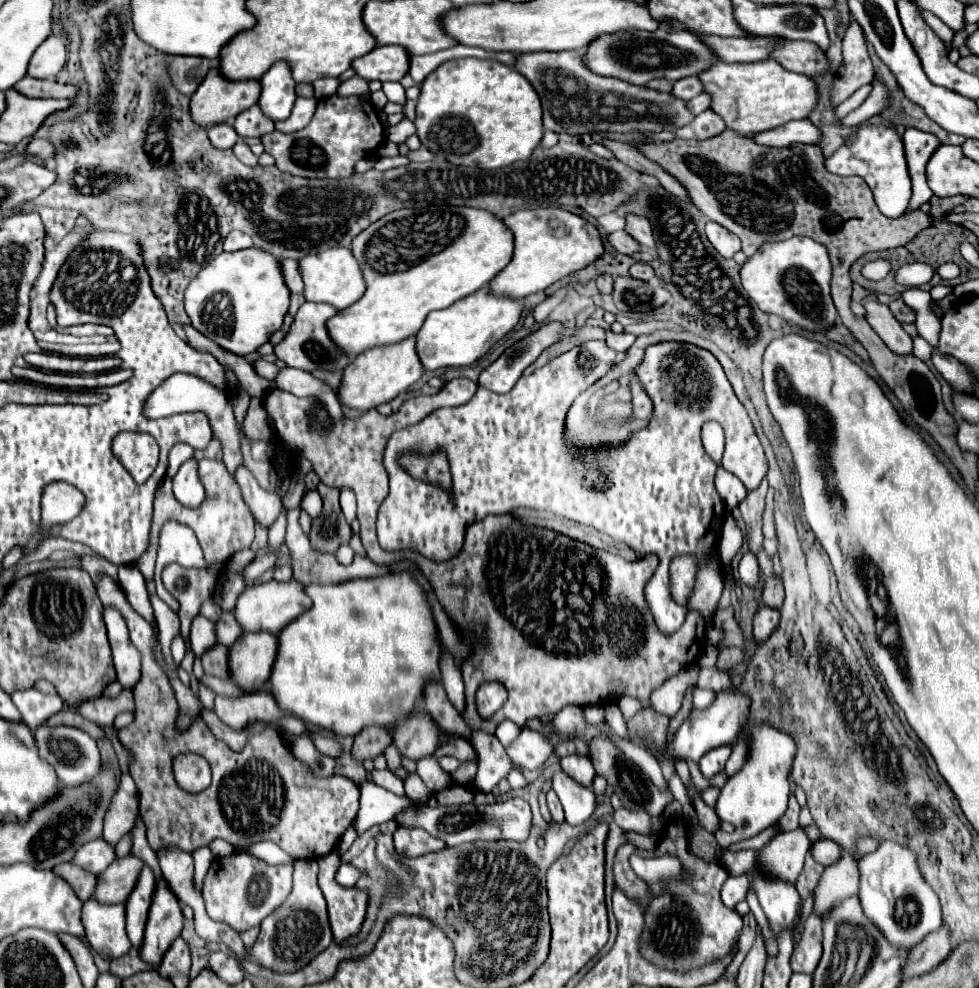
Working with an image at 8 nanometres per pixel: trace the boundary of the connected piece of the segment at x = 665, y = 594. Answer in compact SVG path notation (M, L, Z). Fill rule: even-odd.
M604 340L584 342L566 354L550 360L544 368L536 370L530 376L522 376L518 384L508 394L494 394L486 388L478 388L476 396L458 408L438 408L428 414L422 422L398 430L390 436L384 464L390 474L390 494L380 506L378 512L378 542L384 550L414 550L422 556L444 562L458 554L464 540L464 528L470 522L484 520L488 514L508 514L516 508L532 508L532 510L550 510L568 520L576 520L580 524L592 526L600 532L618 538L637 551L642 557L655 553L660 556L660 564L654 576L648 580L644 588L646 604L654 616L654 622L662 634L672 634L682 626L686 608L676 604L670 592L669 566L676 554L686 552L684 544L690 544L690 552L700 552L700 558L706 558L708 552L716 546L724 504L714 488L714 474L718 464L704 452L700 430L708 420L716 420L725 435L725 450L720 466L734 476L738 476L748 490L758 488L758 484L768 474L768 460L762 450L762 444L754 432L752 420L746 408L736 398L732 384L726 378L722 364L716 356L700 346L690 342L658 342L650 344L644 352L644 362L638 366L638 380L644 386L646 394L654 404L652 418L646 428L634 432L624 444L613 448L588 450L581 457L576 450L568 445L566 438L566 414L572 406L572 400L588 388L594 380L598 380L612 364L618 364L626 358L624 352L616 352L608 348ZM434 450L444 450L450 474L452 474L452 494L438 490L432 484L424 484L414 480L404 466L400 464L400 456L406 452L424 456L434 454Z

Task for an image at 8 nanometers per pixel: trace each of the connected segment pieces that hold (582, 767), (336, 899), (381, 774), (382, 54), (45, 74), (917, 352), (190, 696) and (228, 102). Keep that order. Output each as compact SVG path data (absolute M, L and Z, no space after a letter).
M572 754L572 756L564 756L560 760L560 766L562 770L574 778L576 782L584 784L584 786L590 786L596 772L594 772L594 766L592 766L592 760L588 756L578 756L578 754Z
M330 852L328 856L320 858L318 864L320 864L318 884L328 902L328 914L330 914L334 940L342 942L360 930L364 922L366 906L368 906L368 896L364 890L356 886L344 888L334 882L334 874L340 866L340 856L336 852Z
M374 770L372 772L372 780L378 786L384 786L385 789L397 794L403 795L404 784L402 780L390 770Z
M378 46L352 60L352 68L364 80L400 80L408 72L408 54L396 46Z
M58 36L46 38L40 48L34 52L28 64L28 76L32 78L54 78L66 64L66 46Z
M916 336L914 338L914 352L912 352L916 358L920 358L920 360L924 360L924 362L928 362L930 360L930 356L932 356L932 346L924 340L924 338L920 338L920 336Z
M168 672L168 678L170 678L170 684L172 684L180 708L178 730L185 730L192 723L192 720L200 715L202 705L191 688L180 682L180 678L178 678L176 672Z
M212 68L190 98L190 116L198 126L204 126L204 128L226 124L230 118L236 118L242 110L254 106L258 96L260 96L260 82L254 82L254 80L230 82L230 80L224 80L216 68Z

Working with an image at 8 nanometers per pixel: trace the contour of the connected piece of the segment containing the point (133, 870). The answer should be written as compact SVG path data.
M128 854L122 860L114 860L100 876L92 894L92 900L100 904L122 904L132 892L138 874L142 868L142 860L134 854Z

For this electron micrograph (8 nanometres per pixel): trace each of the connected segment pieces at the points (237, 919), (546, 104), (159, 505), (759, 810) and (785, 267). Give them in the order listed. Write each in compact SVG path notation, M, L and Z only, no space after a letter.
M232 852L222 858L214 858L204 878L204 902L212 920L228 924L236 932L260 926L260 922L276 910L292 890L292 864L270 866L244 852Z
M580 50L566 52L530 52L518 56L516 68L536 88L544 108L544 130L558 134L584 134L584 132L662 132L678 130L694 120L686 100L668 92L632 86L624 80L604 78L590 72L582 62Z
M200 460L198 461L198 474L199 478L204 482L204 488L206 488L206 500L202 506L198 506L198 510L194 508L184 508L174 492L172 492L172 484L170 484L170 478L166 476L162 482L159 483L156 492L156 500L154 500L154 510L156 510L156 522L152 526L154 534L152 534L152 542L150 542L150 548L148 548L148 556L142 556L140 558L140 572L142 576L150 582L152 576L154 576L154 564L156 564L156 552L158 552L158 538L160 538L160 530L166 522L174 520L174 522L180 522L180 524L186 524L190 526L198 540L200 540L200 546L202 546L202 552L204 552L204 560L206 564L222 564L226 562L234 552L238 550L244 550L244 548L250 548L252 540L254 540L254 516L248 508L248 504L244 502L242 498L242 492L236 484L236 480L232 478L232 474L228 474L224 462L218 462L218 460Z
M756 726L752 732L748 732L748 738L750 738L748 762L742 766L740 772L728 778L714 806L718 818L722 822L734 824L735 828L734 832L726 837L727 841L723 841L722 830L715 833L722 850L770 828L772 824L778 822L778 818L784 814L788 806L788 794L790 794L788 772L792 766L792 756L796 754L796 746L792 744L792 738L772 726Z
M792 236L780 242L764 242L760 250L740 268L742 286L756 306L778 314L806 330L826 330L836 322L836 308L830 296L832 262L828 248L808 236Z

